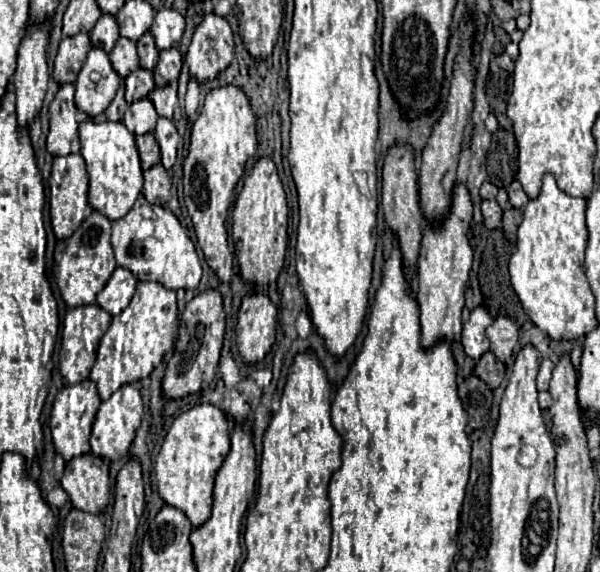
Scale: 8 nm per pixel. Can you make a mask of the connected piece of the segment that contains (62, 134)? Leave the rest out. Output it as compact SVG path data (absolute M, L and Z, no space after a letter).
M63 84L49 104L49 134L47 134L47 152L51 156L67 156L79 152L79 134L77 128L81 122L89 120L75 102L73 102L75 86Z

